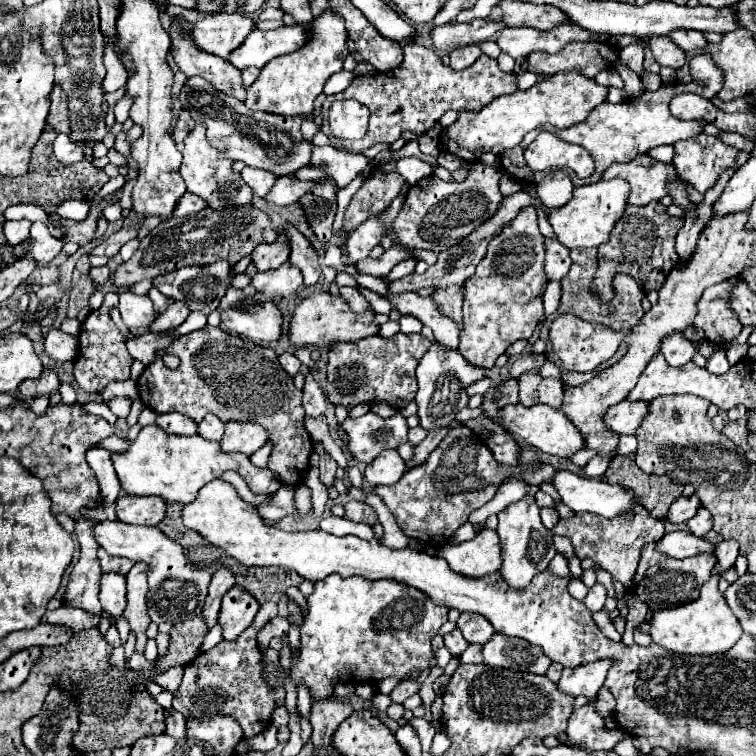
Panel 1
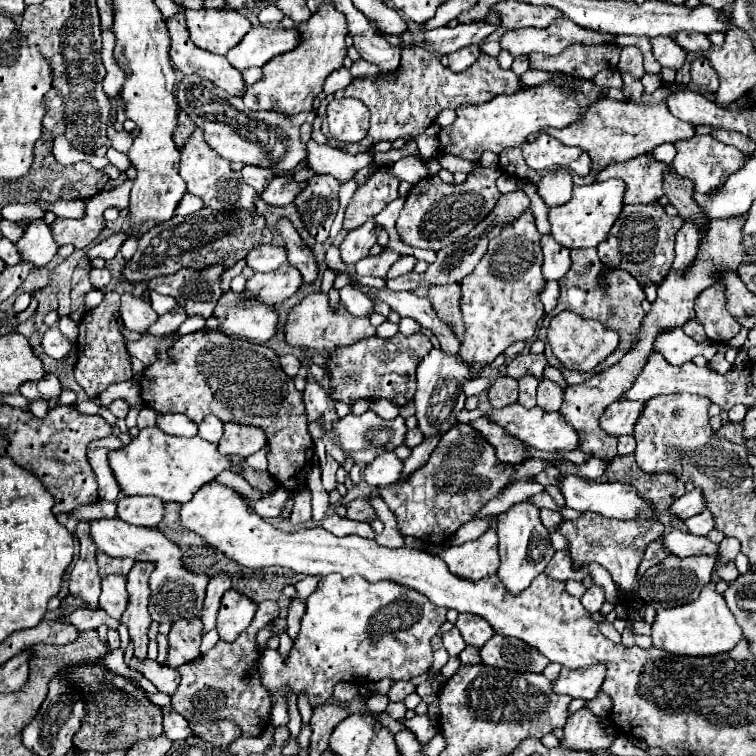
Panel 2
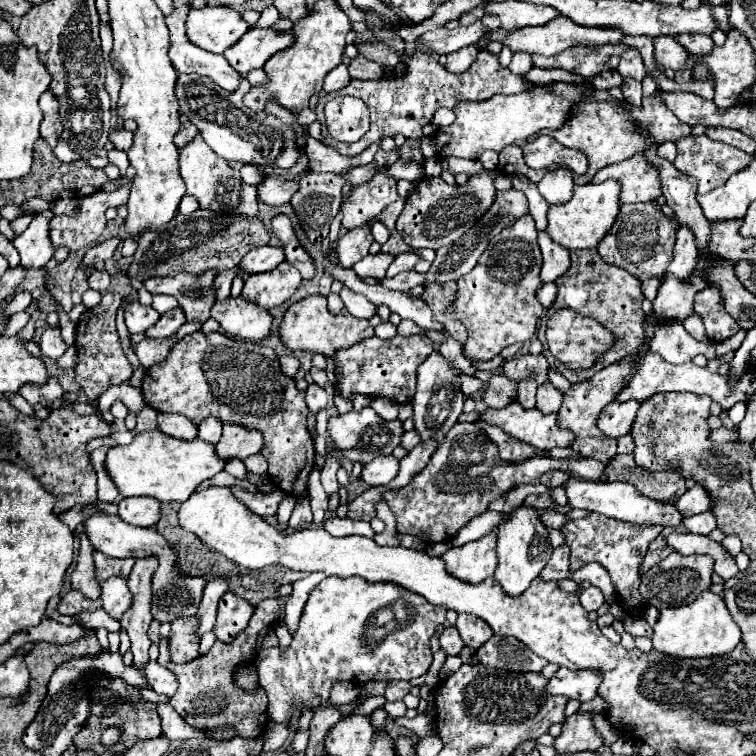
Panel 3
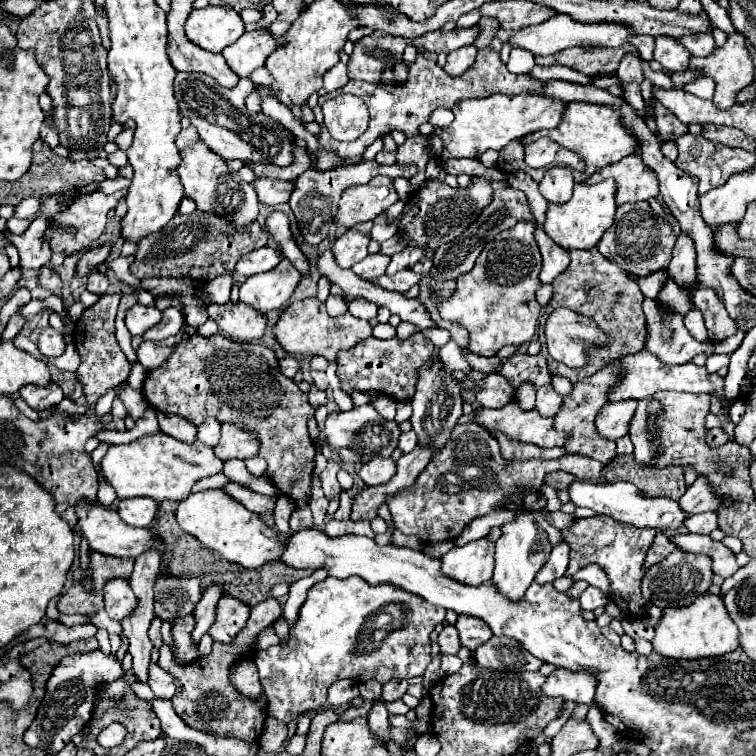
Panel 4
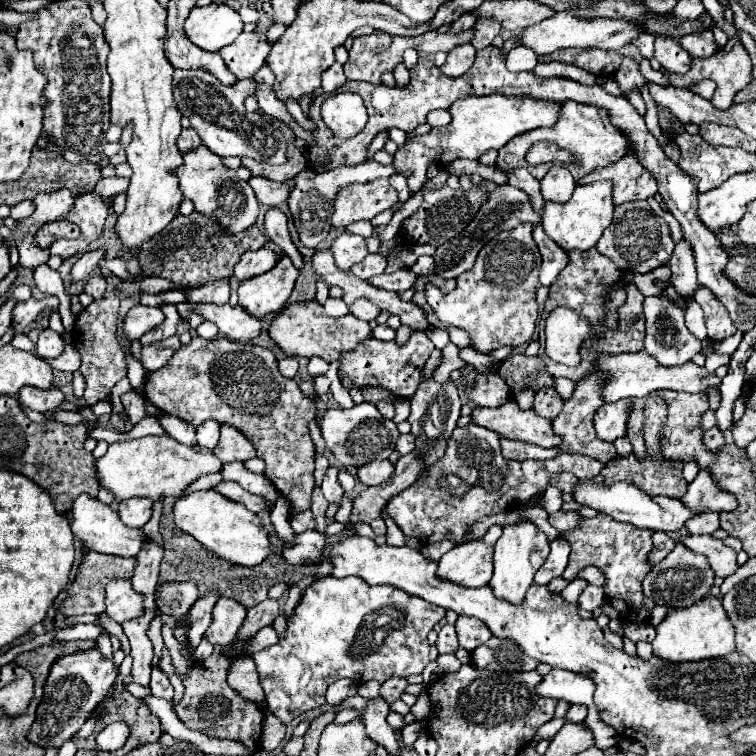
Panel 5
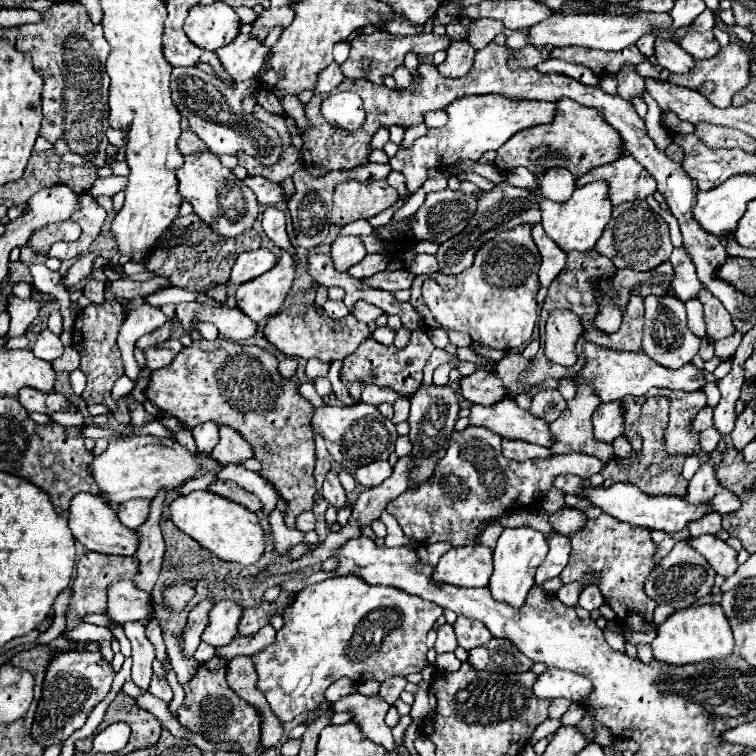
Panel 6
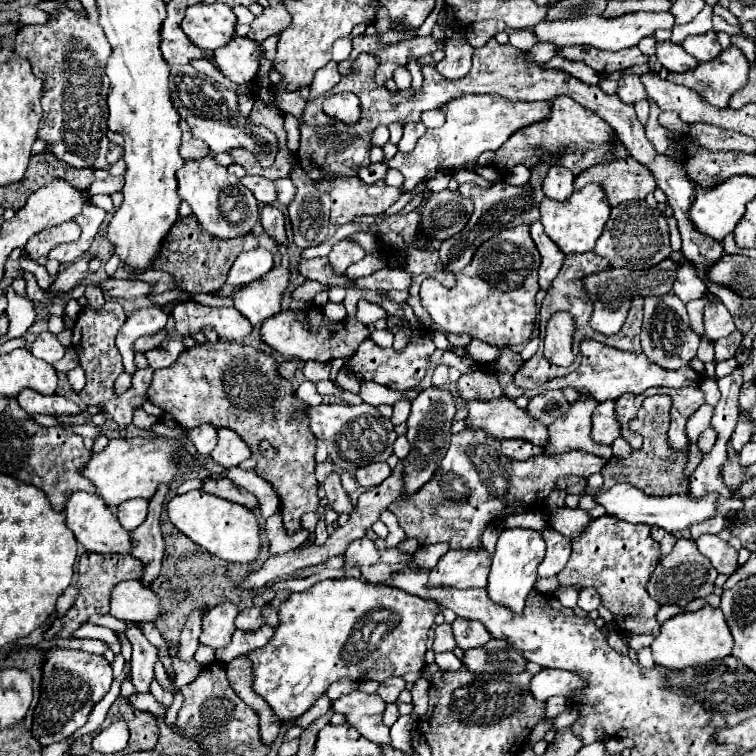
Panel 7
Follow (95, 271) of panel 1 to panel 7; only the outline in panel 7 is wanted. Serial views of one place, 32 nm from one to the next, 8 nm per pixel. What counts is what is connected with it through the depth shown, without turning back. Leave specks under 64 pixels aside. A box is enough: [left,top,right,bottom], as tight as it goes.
[84,284,106,310]

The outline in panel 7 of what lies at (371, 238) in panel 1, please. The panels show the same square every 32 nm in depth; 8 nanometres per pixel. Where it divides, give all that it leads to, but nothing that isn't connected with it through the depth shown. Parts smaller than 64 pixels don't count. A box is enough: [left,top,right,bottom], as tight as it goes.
[328,240,366,274]

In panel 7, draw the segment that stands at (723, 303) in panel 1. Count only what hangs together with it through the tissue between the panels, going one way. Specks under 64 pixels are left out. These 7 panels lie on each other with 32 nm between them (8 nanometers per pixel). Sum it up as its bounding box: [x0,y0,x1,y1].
[704,302,734,342]

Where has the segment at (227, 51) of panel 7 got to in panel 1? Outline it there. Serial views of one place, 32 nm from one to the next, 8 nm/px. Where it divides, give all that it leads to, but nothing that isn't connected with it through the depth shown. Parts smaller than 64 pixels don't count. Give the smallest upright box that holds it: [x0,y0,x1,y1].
[228,24,308,70]

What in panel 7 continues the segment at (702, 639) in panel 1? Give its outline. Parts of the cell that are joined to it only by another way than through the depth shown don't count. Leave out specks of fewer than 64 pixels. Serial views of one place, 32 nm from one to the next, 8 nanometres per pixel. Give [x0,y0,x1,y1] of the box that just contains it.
[650,604,734,670]

